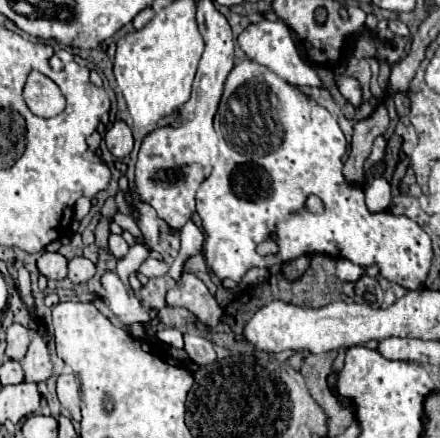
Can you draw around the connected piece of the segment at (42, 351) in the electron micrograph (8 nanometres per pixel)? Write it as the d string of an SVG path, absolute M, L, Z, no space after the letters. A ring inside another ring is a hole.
M32 329L30 337L32 337L32 343L20 363L26 373L26 381L40 383L52 375L52 363L48 355L48 345L44 341L44 333L40 329Z

